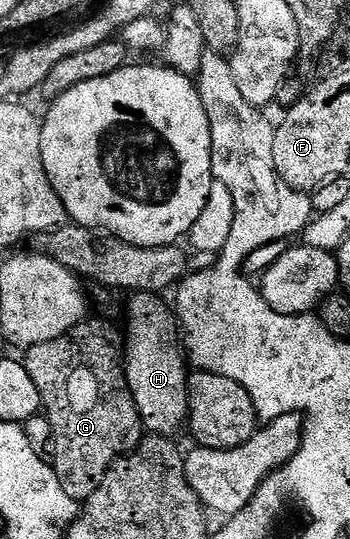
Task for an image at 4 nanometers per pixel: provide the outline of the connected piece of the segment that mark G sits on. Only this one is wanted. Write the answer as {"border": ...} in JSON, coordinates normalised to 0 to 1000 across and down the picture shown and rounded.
{"border":[[[254,590],[229,605],[206,609],[189,623],[103,638],[66,660],[71,685],[106,705],[140,781],[157,792],[171,842],[151,865],[180,889],[197,920],[223,931],[254,928],[271,909],[286,905],[323,863],[389,835],[414,813],[403,764],[383,744],[369,703],[343,694],[354,681],[357,623],[349,614],[334,616],[334,609],[331,599]]]}

